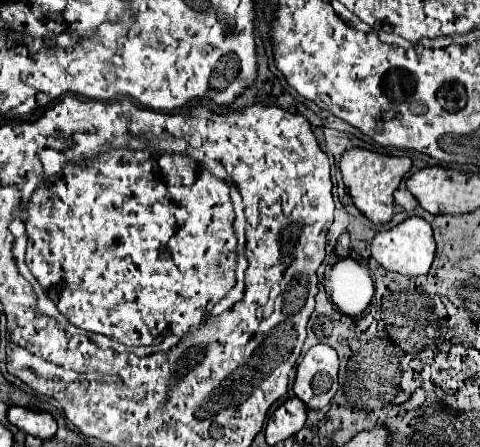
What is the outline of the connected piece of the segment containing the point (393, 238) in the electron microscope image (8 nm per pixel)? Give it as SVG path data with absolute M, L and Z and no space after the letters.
M413 216L391 230L377 232L371 244L371 256L389 272L397 272L403 276L421 276L429 272L431 262L435 258L435 248L437 246L435 246L429 222L419 216Z

